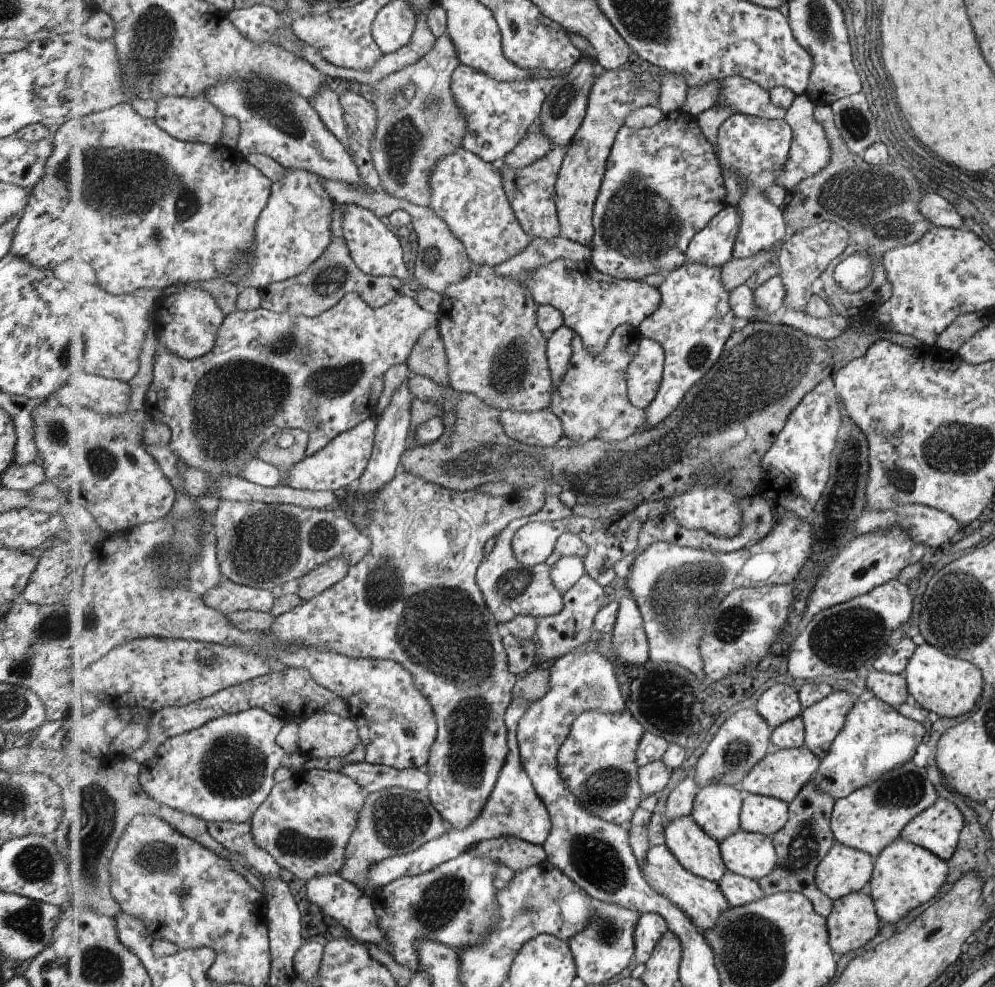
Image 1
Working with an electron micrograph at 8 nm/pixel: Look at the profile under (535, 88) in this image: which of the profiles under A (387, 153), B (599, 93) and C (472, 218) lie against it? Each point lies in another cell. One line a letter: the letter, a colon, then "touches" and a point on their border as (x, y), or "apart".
A: touches (459, 105)
B: apart
C: touches (480, 155)

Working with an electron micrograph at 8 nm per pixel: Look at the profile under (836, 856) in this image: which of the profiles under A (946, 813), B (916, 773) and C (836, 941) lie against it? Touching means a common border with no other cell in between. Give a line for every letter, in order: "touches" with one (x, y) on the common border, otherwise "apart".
A: apart
B: touches (856, 848)
C: touches (850, 893)

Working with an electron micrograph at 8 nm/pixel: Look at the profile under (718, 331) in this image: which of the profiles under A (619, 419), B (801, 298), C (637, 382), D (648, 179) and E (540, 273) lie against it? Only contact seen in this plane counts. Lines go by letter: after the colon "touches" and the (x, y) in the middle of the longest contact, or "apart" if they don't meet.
A: touches (646, 421)
B: apart
C: touches (664, 367)
D: touches (678, 267)
E: touches (656, 308)

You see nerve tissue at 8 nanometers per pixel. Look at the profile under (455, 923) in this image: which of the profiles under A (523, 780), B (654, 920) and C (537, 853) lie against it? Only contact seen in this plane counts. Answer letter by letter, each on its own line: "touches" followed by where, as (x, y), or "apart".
A: touches (423, 872)
B: apart
C: touches (488, 856)

